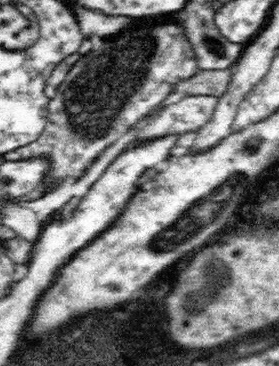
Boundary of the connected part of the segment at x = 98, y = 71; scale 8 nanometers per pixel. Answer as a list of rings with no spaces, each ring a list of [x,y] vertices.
[[[176,24],[132,27],[81,58],[60,83],[56,98],[49,99],[49,120],[40,138],[3,155],[6,161],[48,156],[52,160],[52,170],[48,172],[52,178],[46,176],[46,182],[52,186],[58,186],[68,176],[80,176],[90,160],[98,158],[102,150],[124,134],[130,134],[128,128],[138,126],[150,112],[156,112],[178,83],[193,79],[200,71],[188,36]]]

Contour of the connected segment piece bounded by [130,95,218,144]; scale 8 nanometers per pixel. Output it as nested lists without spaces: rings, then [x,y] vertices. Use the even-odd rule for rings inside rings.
[[[188,95],[180,101],[166,105],[137,132],[130,144],[138,140],[154,140],[158,136],[170,136],[171,133],[184,134],[197,131],[211,120],[217,107],[218,97],[208,95]]]

